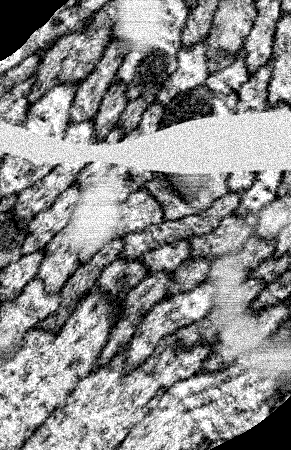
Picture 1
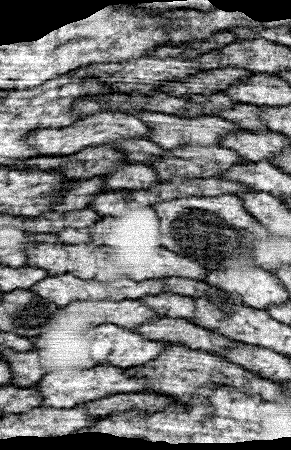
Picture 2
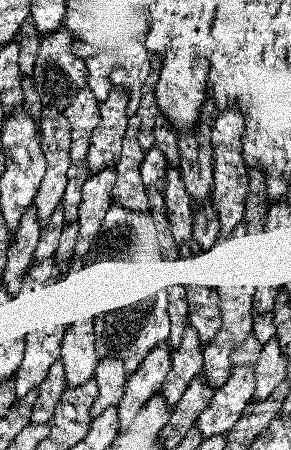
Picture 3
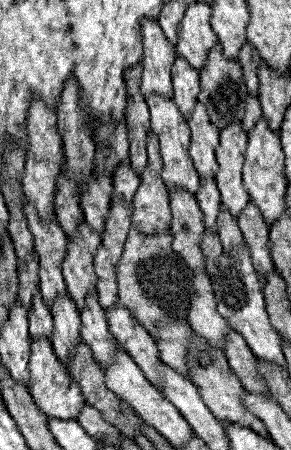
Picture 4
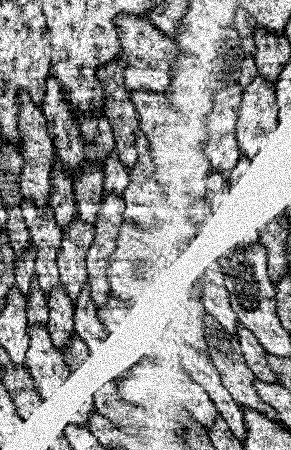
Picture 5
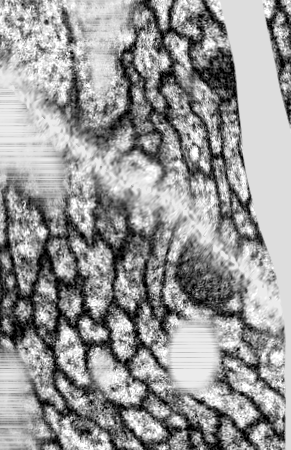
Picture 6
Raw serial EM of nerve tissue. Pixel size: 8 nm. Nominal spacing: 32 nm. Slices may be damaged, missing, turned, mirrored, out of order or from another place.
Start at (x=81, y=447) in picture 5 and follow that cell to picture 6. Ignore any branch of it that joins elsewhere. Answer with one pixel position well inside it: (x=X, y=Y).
(x=139, y=421)

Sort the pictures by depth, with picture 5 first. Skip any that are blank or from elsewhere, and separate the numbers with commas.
5, 4, 1, 2, 3, 6

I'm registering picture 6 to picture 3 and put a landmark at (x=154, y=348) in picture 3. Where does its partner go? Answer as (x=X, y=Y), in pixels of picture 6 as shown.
(x=177, y=311)

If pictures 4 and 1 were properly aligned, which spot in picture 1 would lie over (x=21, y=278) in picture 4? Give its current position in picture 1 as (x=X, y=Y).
(x=271, y=279)

